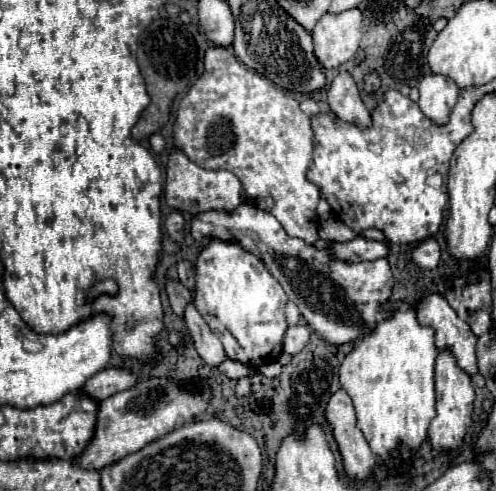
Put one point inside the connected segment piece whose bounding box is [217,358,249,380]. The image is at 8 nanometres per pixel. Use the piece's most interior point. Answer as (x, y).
(231, 368)

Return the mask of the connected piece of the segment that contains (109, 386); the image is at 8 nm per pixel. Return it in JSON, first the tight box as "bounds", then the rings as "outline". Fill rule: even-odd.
{"bounds":[81,368,137,402],"outline":[[[107,368],[107,370],[101,370],[95,376],[91,376],[81,386],[81,394],[93,398],[95,402],[101,402],[121,390],[131,388],[135,382],[137,382],[137,374],[129,374],[129,372],[117,370],[117,368]]]}

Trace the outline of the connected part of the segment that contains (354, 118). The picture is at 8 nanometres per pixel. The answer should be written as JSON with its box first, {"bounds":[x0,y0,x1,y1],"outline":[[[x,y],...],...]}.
{"bounds":[327,72,371,128],"outline":[[[339,72],[333,78],[331,86],[327,88],[327,96],[329,96],[329,106],[337,114],[337,118],[355,124],[359,128],[371,126],[371,116],[363,106],[359,88],[349,72]]]}

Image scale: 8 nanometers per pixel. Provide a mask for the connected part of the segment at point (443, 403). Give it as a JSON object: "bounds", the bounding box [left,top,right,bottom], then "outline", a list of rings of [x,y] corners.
{"bounds":[429,350,475,450],"outline":[[[439,350],[437,352],[435,396],[437,396],[437,416],[431,420],[431,426],[429,426],[431,446],[433,448],[443,448],[443,450],[457,448],[463,442],[463,436],[467,434],[467,428],[471,424],[475,392],[473,392],[473,386],[471,386],[471,376],[457,366],[455,356],[449,350]]]}

